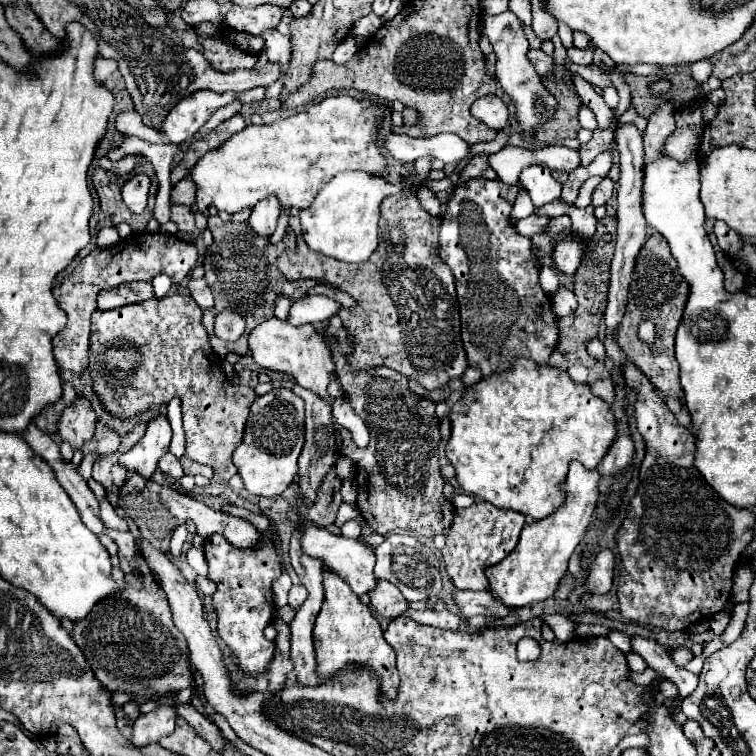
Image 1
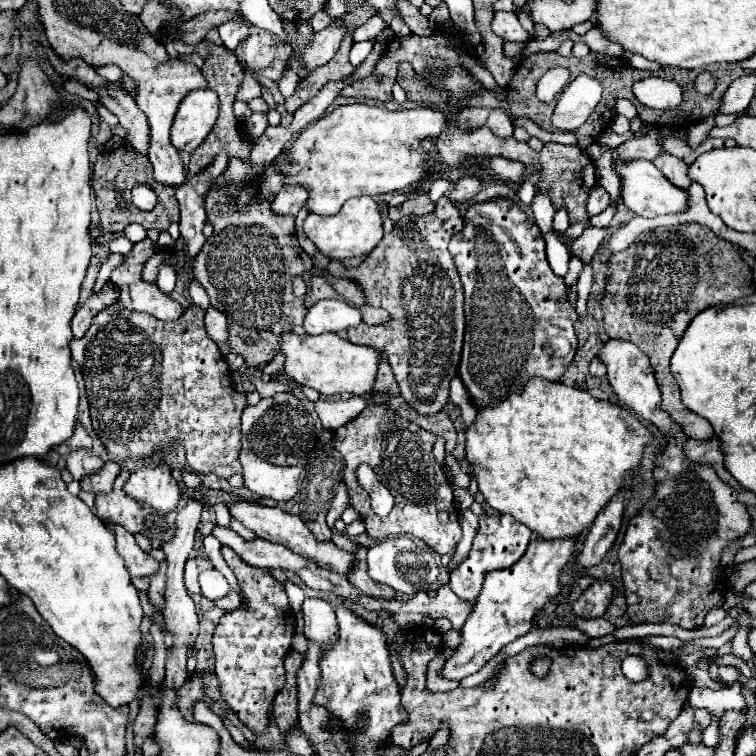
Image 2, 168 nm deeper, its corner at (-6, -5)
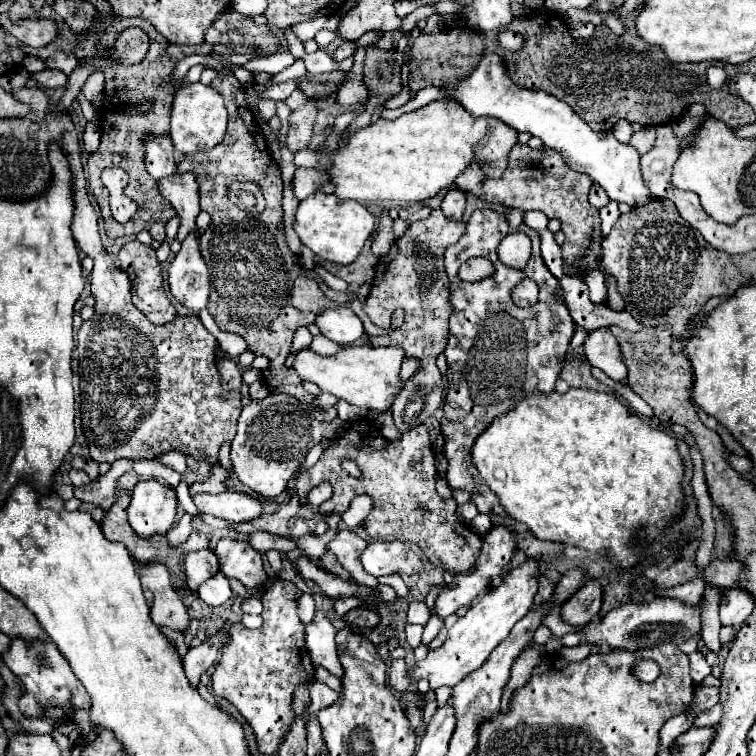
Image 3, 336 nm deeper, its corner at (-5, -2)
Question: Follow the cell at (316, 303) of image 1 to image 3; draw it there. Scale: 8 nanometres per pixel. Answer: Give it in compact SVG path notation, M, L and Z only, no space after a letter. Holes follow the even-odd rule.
M325 308L315 318L317 328L323 336L335 340L341 346L353 344L363 336L363 324L351 308Z

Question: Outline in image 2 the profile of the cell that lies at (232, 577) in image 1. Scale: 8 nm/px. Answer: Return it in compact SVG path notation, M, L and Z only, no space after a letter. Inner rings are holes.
M222 547L220 553L234 571L238 585L248 599L248 609L242 605L238 611L230 611L218 621L212 637L216 659L214 671L228 707L252 733L260 735L268 725L272 701L286 681L284 659L292 649L296 621L290 621L292 609L288 605L284 585L278 583L268 569L256 569L244 563L230 547Z

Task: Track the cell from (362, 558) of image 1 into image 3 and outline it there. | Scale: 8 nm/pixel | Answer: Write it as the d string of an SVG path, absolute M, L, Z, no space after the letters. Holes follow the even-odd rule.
M225 490L221 494L203 494L193 498L203 514L223 518L227 522L251 522L261 516L261 502L245 492Z

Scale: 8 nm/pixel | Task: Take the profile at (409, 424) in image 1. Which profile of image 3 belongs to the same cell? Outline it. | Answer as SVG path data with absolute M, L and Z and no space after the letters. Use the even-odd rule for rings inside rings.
M361 418L357 422L351 422L349 428L345 428L339 434L339 438L329 440L329 446L325 448L319 462L313 468L305 470L297 480L297 494L301 502L305 502L307 492L319 482L329 482L333 486L333 496L327 502L323 502L319 508L321 514L325 516L331 512L339 512L339 514L347 512L355 496L367 494L373 498L373 510L361 522L367 534L375 539L407 542L423 560L423 570L417 576L411 578L401 576L409 589L406 598L408 602L424 601L431 586L445 585L443 568L449 570L451 574L465 572L467 568L471 568L481 548L481 536L473 532L467 524L459 522L455 500L443 498L435 490L435 478L429 478L427 472L423 470L423 454L429 446L431 446L429 430L421 432L419 442L397 444L387 440L375 424ZM341 458L353 458L361 468L363 478L359 480L345 474L345 470L341 468ZM404 540L413 540L413 542ZM427 558L439 566L432 564Z

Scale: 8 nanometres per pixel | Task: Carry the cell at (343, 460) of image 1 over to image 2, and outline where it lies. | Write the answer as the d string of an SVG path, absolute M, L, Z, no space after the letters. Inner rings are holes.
M342 483L336 491L336 497L332 499L332 507L328 511L328 517L326 517L326 523L330 529L334 529L334 523L336 519L340 519L340 515L344 513L344 509L348 507L348 493L346 493L346 485Z

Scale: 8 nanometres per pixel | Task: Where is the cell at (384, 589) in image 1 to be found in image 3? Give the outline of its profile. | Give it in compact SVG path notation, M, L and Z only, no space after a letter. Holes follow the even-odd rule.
M339 530L337 538L333 542L327 544L327 548L337 556L339 564L351 574L351 578L357 582L357 584L363 584L363 586L369 586L369 588L377 588L379 582L375 576L367 574L359 562L359 556L361 552L367 548L367 540L357 536L355 532L351 530Z

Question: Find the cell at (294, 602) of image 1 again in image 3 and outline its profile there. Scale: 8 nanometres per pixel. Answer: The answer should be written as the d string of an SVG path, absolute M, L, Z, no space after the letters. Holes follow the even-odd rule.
M315 610L315 616L305 624L305 646L313 664L321 664L331 674L341 678L341 664L335 646L335 626L327 618L325 610Z

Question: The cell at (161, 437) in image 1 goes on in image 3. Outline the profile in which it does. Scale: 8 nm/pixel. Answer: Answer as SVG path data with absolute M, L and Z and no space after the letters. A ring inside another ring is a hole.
M159 480L137 482L131 492L127 518L131 528L141 536L165 534L177 516L177 492Z

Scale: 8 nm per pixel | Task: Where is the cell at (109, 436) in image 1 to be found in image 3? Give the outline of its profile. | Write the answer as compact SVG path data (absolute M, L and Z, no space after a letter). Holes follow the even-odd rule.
M119 460L113 462L109 472L99 476L97 480L93 480L87 486L77 486L75 488L75 496L83 502L93 502L99 504L103 510L107 510L113 502L115 502L115 486L117 486L117 478L125 472L129 472L133 468L131 460Z

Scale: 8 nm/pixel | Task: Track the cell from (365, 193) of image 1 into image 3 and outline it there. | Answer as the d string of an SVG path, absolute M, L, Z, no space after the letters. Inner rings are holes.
M311 194L307 200L299 202L299 210L295 216L295 232L299 234L301 242L313 250L313 254L317 254L323 260L331 260L337 264L351 264L363 244L367 242L367 238L371 236L371 232L375 230L377 218L359 202L355 200L335 200L333 194Z

